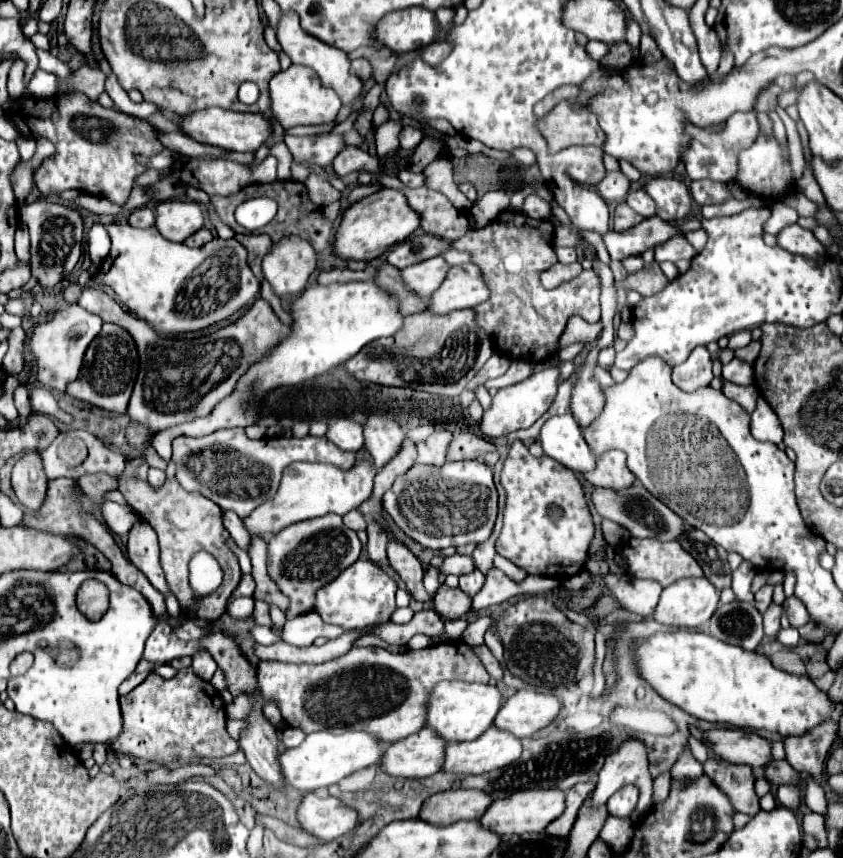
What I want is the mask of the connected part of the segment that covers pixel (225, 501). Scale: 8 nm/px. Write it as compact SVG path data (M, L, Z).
M243 429L215 431L207 437L177 437L173 441L173 457L177 471L175 477L187 491L197 491L215 501L223 511L235 511L241 519L249 515L257 505L271 499L277 493L281 473L295 461L331 463L343 471L355 465L355 455L333 447L325 437L265 437L249 439Z

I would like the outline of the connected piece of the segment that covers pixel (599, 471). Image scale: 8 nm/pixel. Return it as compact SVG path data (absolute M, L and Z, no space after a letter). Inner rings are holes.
M609 451L603 457L599 457L597 467L593 469L593 473L589 471L589 475L585 475L585 479L593 487L607 487L613 491L629 489L637 483L637 477L625 465L623 451Z

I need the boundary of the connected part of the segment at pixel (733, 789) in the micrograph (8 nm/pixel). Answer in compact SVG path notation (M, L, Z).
M709 757L705 761L705 773L729 795L735 811L747 815L757 815L761 811L759 797L753 789L753 769L749 769L747 765L719 763L717 759Z

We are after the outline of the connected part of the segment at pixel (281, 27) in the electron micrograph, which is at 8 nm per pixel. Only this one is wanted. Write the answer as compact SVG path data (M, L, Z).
M287 11L281 15L281 21L277 25L277 41L281 43L283 51L291 57L291 61L295 65L305 65L305 67L311 67L323 83L327 83L327 87L333 87L343 105L349 105L353 103L357 97L359 97L359 91L361 91L361 79L357 75L351 73L349 69L349 57L347 53L343 53L341 49L337 47L331 47L331 45L325 45L321 43L319 39L313 39L311 35L305 35L305 31L301 31L301 25L297 23L297 15L293 15L293 11Z

